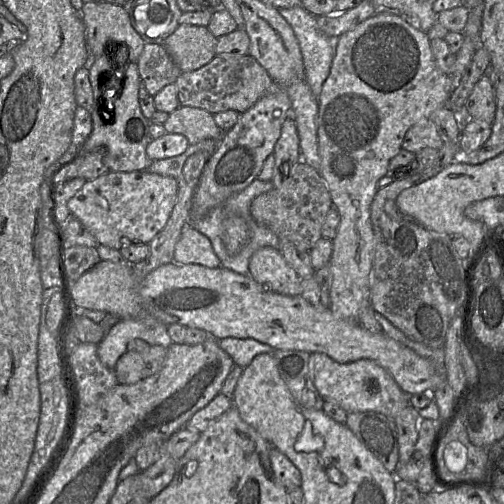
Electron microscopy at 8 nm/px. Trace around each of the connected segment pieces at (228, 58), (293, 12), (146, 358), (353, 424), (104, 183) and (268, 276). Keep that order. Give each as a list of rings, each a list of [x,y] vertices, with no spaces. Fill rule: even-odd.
[[[218,54],[201,68],[181,72],[174,83],[181,106],[201,108],[211,114],[234,110],[243,113],[278,86],[251,55]]]
[[[302,5],[278,10],[295,33],[303,57],[306,81],[317,98],[330,73],[336,38],[325,35],[318,27],[317,17]]]
[[[152,345],[143,352],[126,351],[120,356],[113,370],[120,384],[135,384],[154,375],[163,365],[167,348]]]
[[[376,411],[352,412],[348,413],[345,424],[358,440],[393,474],[399,463],[398,434],[394,419]]]
[[[148,171],[112,172],[87,180],[68,201],[68,208],[99,244],[120,250],[125,245],[149,244],[166,225],[178,196],[178,182]]]
[[[269,246],[252,254],[248,275],[266,289],[281,295],[298,296],[302,292],[303,279],[288,265],[278,249]]]

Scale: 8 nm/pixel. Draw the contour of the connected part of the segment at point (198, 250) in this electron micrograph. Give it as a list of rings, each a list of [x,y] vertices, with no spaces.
[[[187,226],[176,246],[173,260],[178,264],[197,264],[208,268],[221,267],[211,241],[191,226]]]

